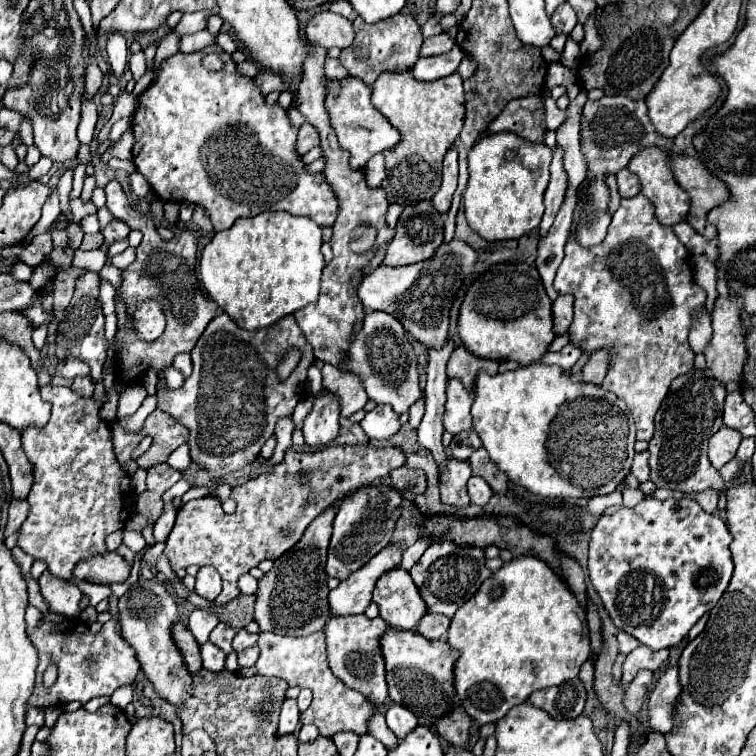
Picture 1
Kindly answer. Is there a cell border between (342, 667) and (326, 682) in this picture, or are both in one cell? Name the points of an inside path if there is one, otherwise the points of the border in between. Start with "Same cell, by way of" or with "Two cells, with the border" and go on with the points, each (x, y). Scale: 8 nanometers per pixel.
Two cells, with the border (325, 629), (328, 663), (333, 674), (347, 688), (356, 690), (363, 694), (363, 696), (366, 696), (367, 700), (370, 700), (374, 707), (380, 711)

